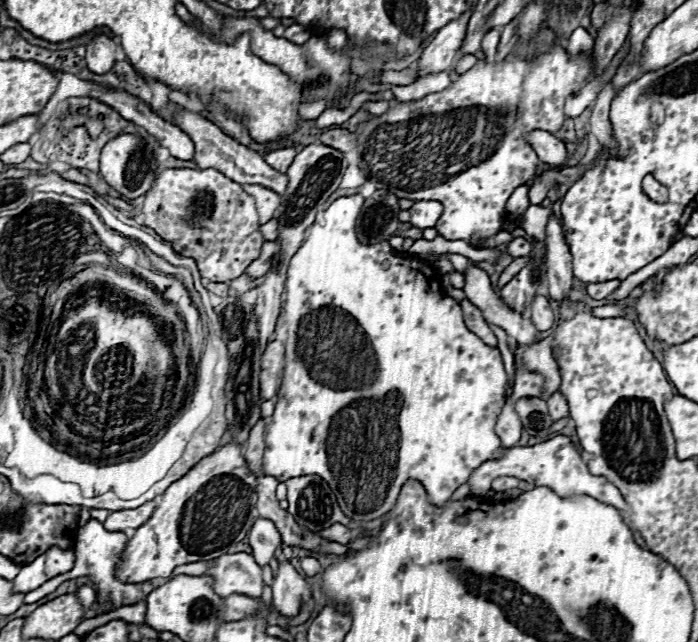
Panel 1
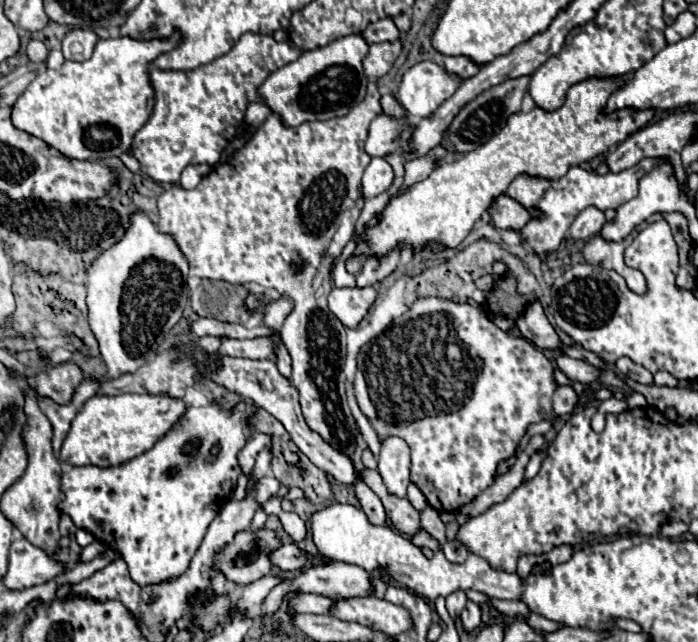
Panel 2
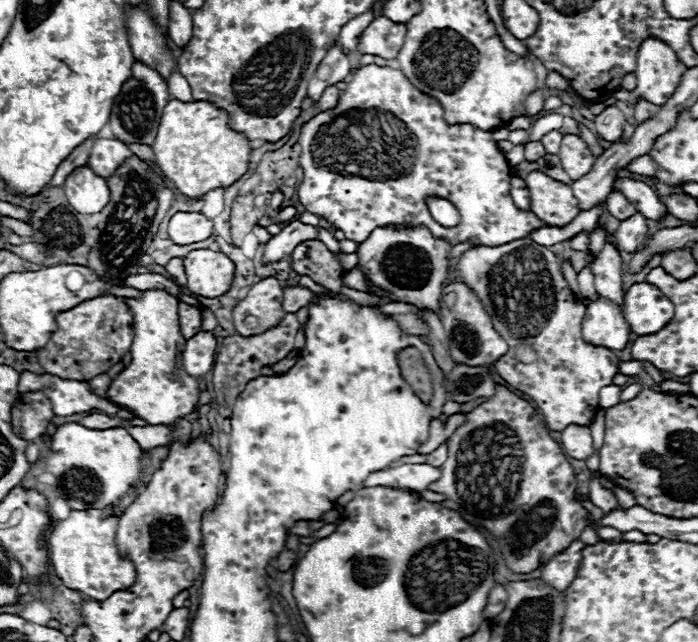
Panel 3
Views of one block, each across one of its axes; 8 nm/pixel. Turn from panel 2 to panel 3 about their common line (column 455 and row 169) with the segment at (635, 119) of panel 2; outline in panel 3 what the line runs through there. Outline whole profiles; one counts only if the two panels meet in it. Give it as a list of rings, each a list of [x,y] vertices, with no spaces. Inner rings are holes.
[[[170,100],[160,118],[160,128],[152,146],[160,174],[170,180],[184,196],[198,200],[214,188],[234,184],[250,166],[250,140],[230,130],[228,112],[210,102]]]

